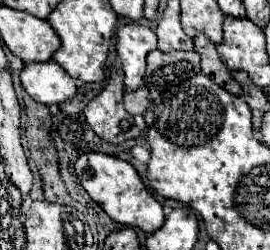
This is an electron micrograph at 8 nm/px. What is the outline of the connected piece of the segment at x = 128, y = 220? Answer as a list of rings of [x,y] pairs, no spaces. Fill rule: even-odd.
[[[85,153],[75,161],[75,173],[89,197],[99,203],[113,221],[127,227],[139,227],[145,233],[155,233],[163,225],[165,215],[161,203],[147,191],[131,163],[105,153]]]

